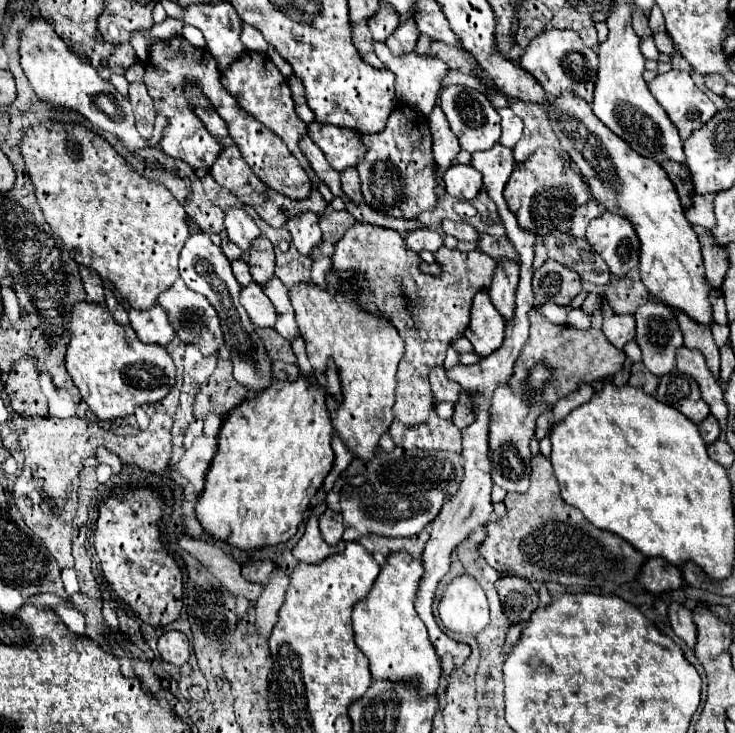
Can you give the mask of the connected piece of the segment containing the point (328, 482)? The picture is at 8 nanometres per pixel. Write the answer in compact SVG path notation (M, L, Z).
M336 432L333 434L331 445L335 459L332 470L323 482L323 487L326 492L329 492L333 488L335 481L341 476L342 472L349 466L353 459Z

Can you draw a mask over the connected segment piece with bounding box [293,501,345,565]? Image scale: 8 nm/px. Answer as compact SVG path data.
M325 501L316 506L313 515L309 517L307 521L307 529L303 533L303 537L297 541L297 545L293 547L293 555L303 561L303 563L309 563L309 565L317 565L321 563L325 557L333 555L333 553L341 553L345 549L345 543L339 543L335 547L327 547L325 541L321 541L321 533L319 533L319 527L317 527L317 517L321 515L327 509Z

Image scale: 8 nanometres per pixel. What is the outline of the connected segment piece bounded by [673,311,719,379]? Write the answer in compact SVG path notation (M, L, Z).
M677 311L673 313L673 317L679 323L687 349L701 351L703 357L707 359L707 367L719 379L719 349L711 337L711 329L699 329L699 325L695 325L695 321L691 321L687 315L677 313Z

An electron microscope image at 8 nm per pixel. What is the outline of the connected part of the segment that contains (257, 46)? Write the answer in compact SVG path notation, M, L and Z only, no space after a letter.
M243 25L241 27L241 41L243 41L243 45L245 45L245 49L247 51L255 51L255 53L267 53L267 41L263 39L263 35L255 29L255 27L249 27L249 25Z

